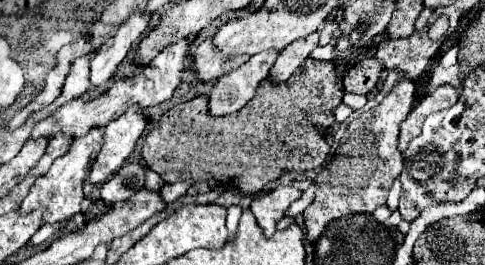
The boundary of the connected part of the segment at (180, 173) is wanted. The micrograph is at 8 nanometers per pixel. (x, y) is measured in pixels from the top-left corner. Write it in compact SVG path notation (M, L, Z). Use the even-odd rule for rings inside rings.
M306 59L302 67L284 83L274 83L270 77L258 85L258 91L246 107L226 117L212 117L208 113L208 95L196 95L194 99L172 107L160 117L158 127L146 135L142 145L142 157L146 165L162 175L166 183L176 181L218 181L230 187L236 187L244 195L256 195L276 181L284 171L312 171L320 167L328 153L330 145L326 143L326 133L336 123L334 109L342 103L344 89L338 73L336 61L318 61Z

